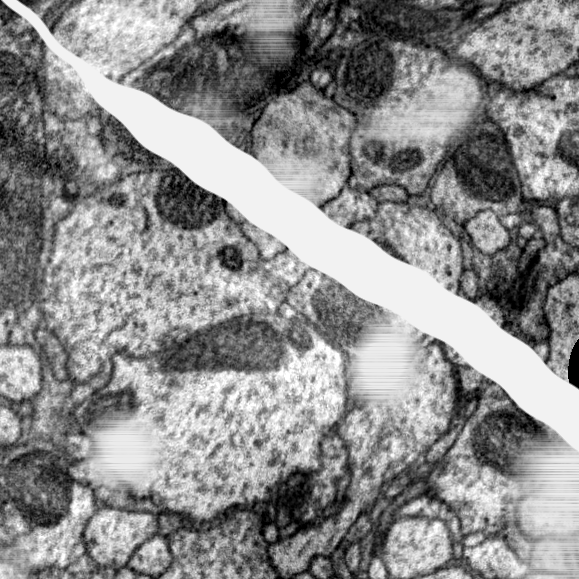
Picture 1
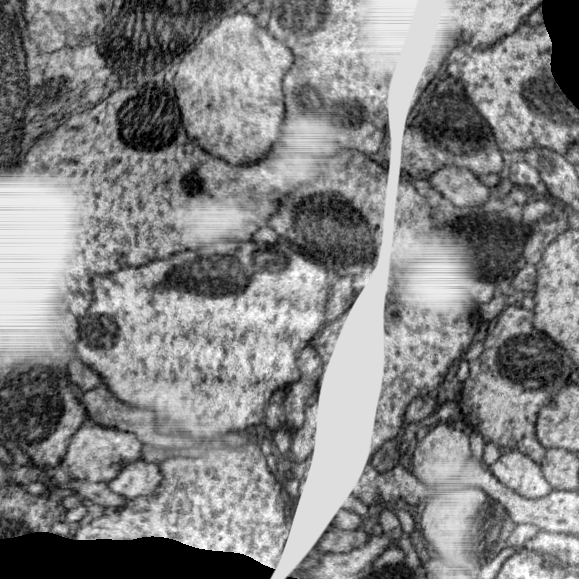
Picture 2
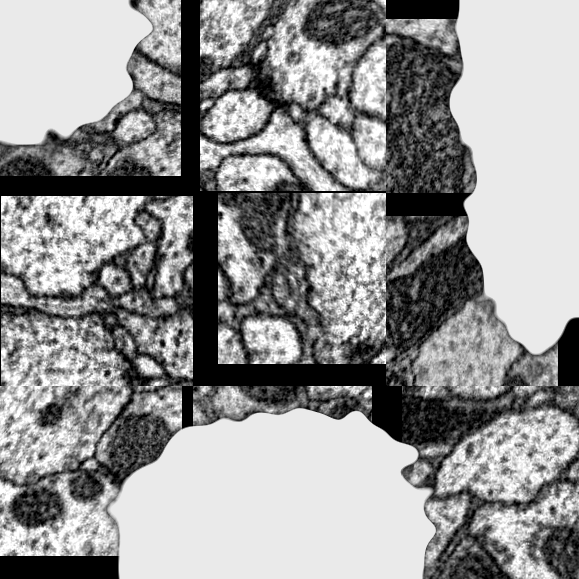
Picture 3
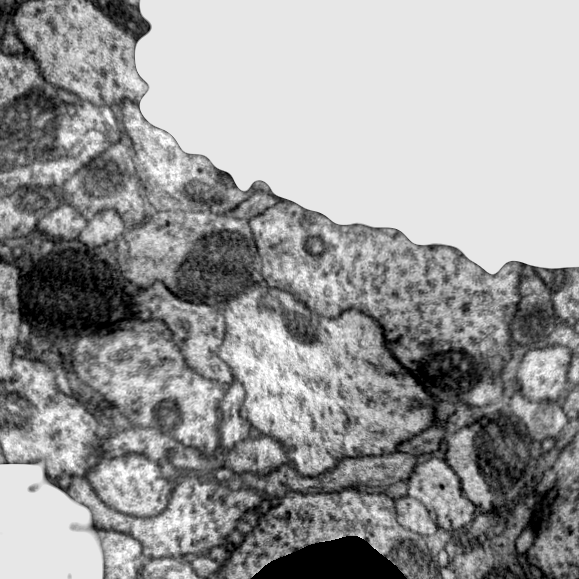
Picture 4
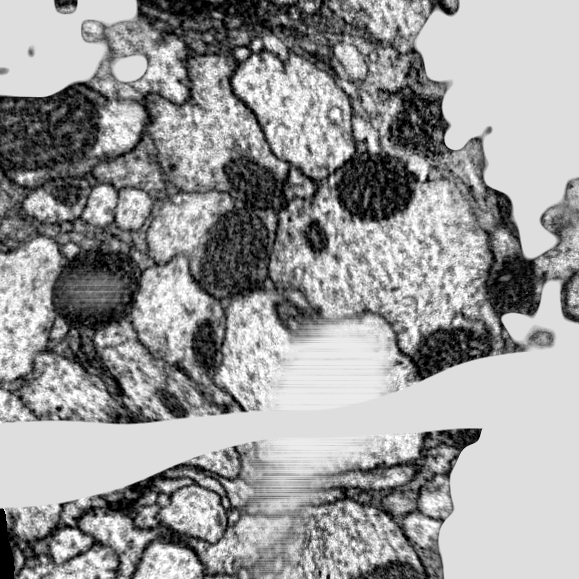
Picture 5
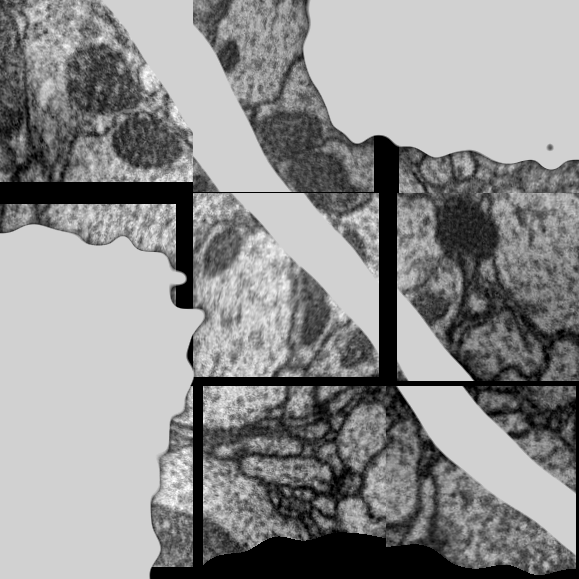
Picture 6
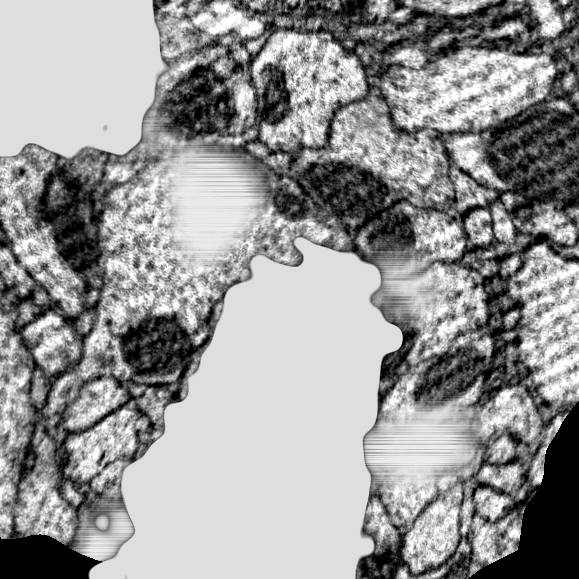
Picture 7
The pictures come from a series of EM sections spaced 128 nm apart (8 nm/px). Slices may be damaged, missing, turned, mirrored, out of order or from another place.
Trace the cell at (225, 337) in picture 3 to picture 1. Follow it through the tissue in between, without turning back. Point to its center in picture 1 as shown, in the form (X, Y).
(1, 424)

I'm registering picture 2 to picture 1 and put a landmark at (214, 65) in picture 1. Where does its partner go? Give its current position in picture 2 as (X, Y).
(145, 26)

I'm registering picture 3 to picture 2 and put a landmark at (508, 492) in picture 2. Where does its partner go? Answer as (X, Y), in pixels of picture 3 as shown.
(323, 173)

